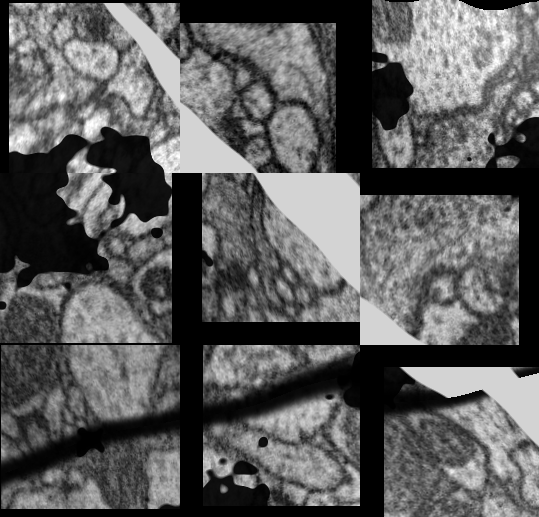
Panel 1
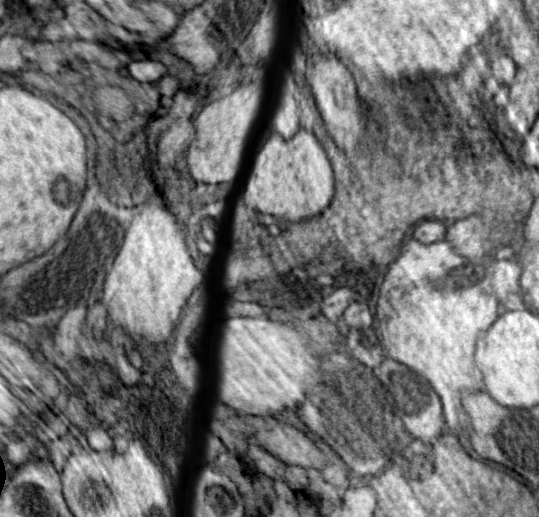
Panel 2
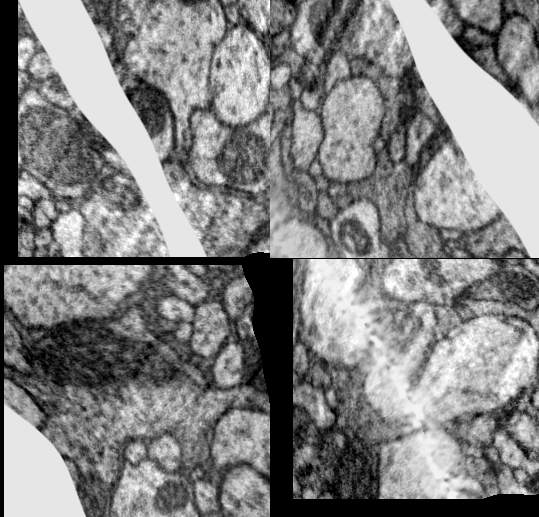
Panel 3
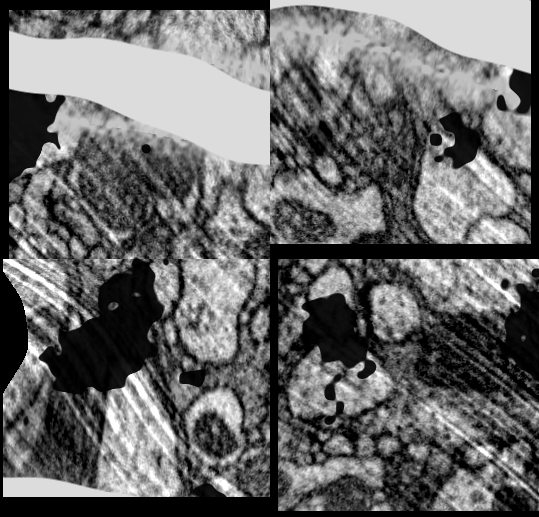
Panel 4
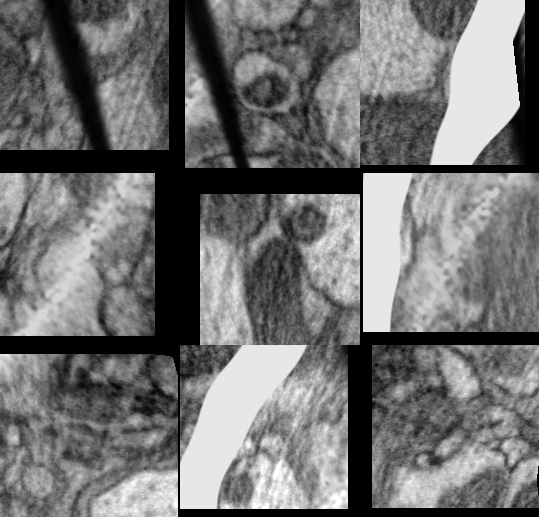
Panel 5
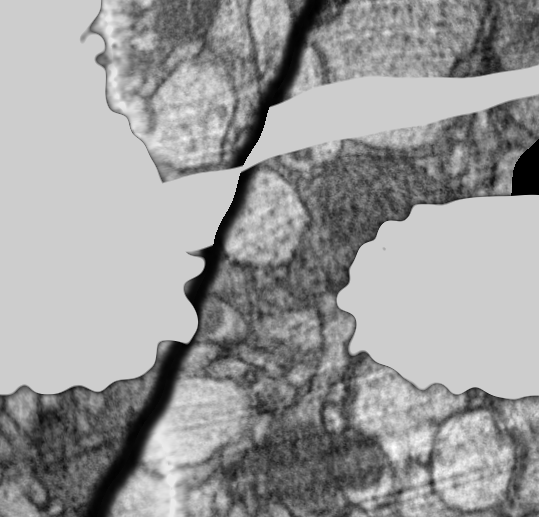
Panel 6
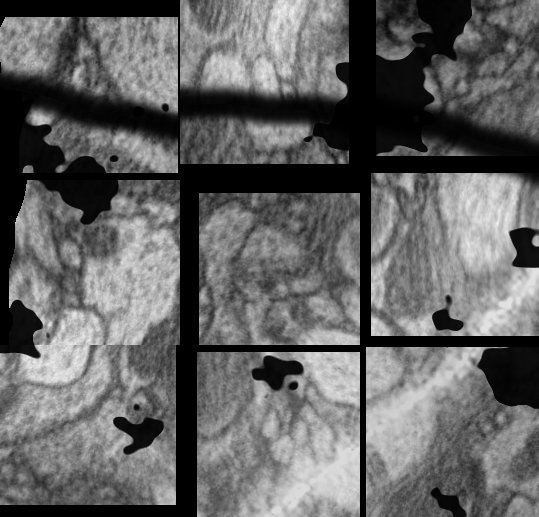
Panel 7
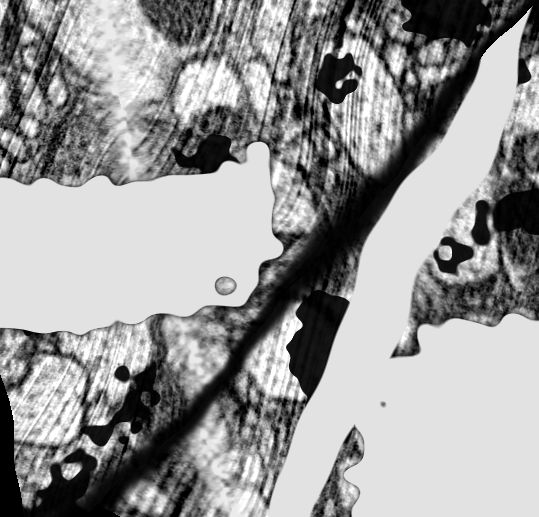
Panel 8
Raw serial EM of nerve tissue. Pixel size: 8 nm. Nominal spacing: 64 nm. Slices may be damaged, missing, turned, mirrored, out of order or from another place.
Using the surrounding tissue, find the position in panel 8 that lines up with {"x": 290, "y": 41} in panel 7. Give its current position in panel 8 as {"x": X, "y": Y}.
{"x": 284, "y": 41}

